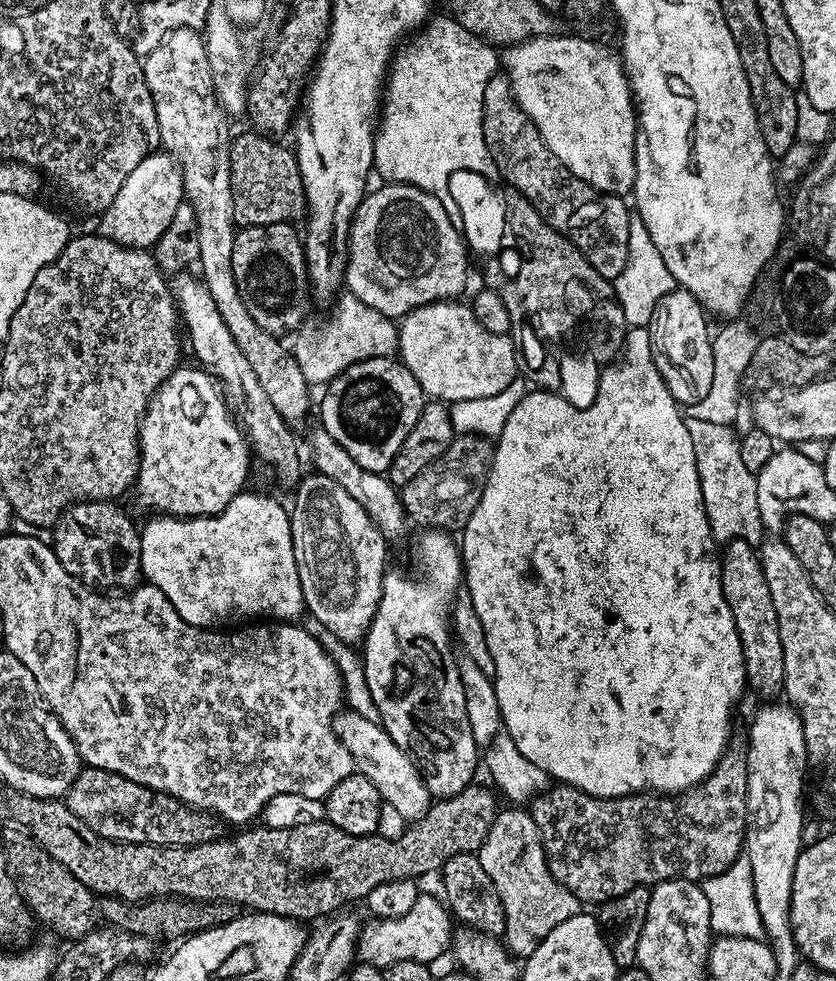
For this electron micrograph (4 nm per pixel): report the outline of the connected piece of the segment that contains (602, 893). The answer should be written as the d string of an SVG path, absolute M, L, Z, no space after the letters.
M729 747L724 755L720 758L720 763L716 765L716 769L712 771L710 776L700 784L688 788L684 792L675 794L657 794L654 792L637 792L635 796L615 796L612 800L601 800L590 794L586 794L582 790L572 788L568 784L557 783L555 786L549 787L546 794L541 794L531 801L530 811L534 822L538 826L538 834L544 843L544 852L548 855L548 869L550 874L554 874L554 878L562 886L566 886L566 890L570 890L575 894L581 905L599 906L606 903L607 900L618 898L622 894L626 894L635 888L646 888L653 884L661 884L667 880L694 880L703 882L709 880L711 876L722 874L735 860L742 854L742 849L746 844L746 829L748 826L748 807L746 806L746 798L748 797L748 777L742 774L746 768L746 752L743 747Z

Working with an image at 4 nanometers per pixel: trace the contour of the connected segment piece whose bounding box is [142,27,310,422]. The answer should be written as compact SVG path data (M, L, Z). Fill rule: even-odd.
M179 27L178 30L169 32L163 40L150 50L150 54L143 57L144 77L146 86L150 86L150 94L154 98L154 110L158 114L158 130L160 131L160 143L170 153L173 160L180 165L184 174L184 194L189 204L197 214L198 241L201 246L198 269L200 268L202 281L214 298L217 310L222 314L223 322L229 327L230 334L234 336L238 347L250 362L251 369L258 374L263 389L270 396L274 407L286 421L295 422L299 416L308 412L308 391L310 385L302 374L295 355L283 348L281 341L272 336L254 318L250 316L248 304L242 298L238 286L234 282L234 270L232 269L232 251L234 250L234 238L236 228L234 220L234 202L231 200L231 150L230 133L226 113L220 106L220 99L216 97L214 78L210 74L210 58L206 54L203 35L195 28Z

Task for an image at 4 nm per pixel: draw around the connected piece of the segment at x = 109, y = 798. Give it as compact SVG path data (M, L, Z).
M81 767L76 781L68 787L66 803L71 812L78 814L78 818L82 818L82 822L94 830L94 834L123 844L189 848L215 840L221 835L221 825L211 815L183 804L164 792L142 786L122 774L101 768Z

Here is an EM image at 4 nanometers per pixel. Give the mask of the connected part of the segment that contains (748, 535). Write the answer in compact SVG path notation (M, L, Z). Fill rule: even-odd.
M697 418L686 419L686 430L690 430L690 442L694 442L702 502L712 539L717 542L745 540L753 546L759 545L762 540L762 525L758 510L756 473L746 470L742 463L742 450L737 433L732 433L733 429L729 426L714 425Z

